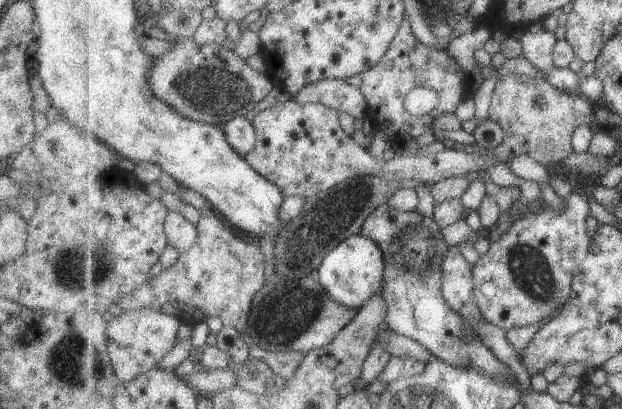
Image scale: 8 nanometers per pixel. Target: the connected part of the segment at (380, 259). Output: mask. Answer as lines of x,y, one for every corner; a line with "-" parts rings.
358,234
346,239
334,251
328,253
317,274
320,284
336,303
360,311
368,299
383,291
386,266
383,249
374,240

